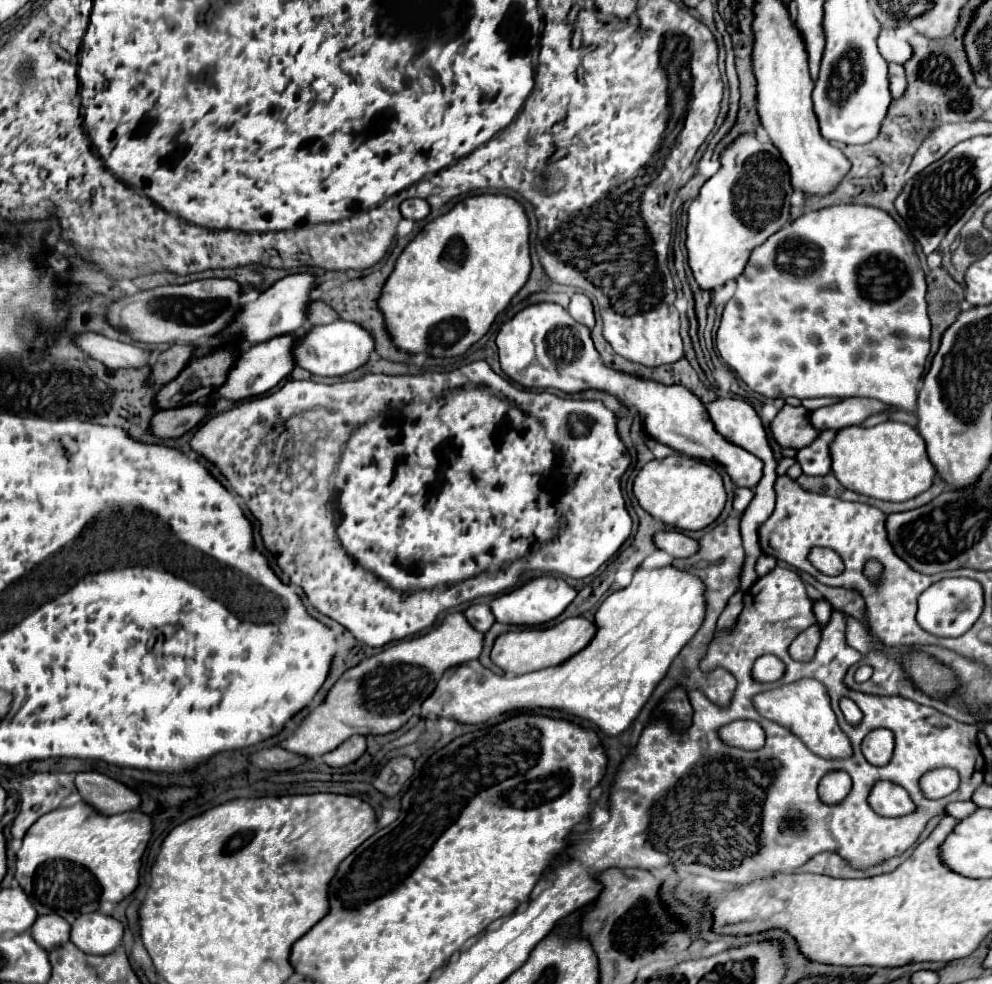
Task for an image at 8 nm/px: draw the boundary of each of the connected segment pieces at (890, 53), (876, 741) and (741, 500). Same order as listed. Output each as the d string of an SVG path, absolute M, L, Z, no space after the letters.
M884 29L878 41L878 49L886 63L896 63L896 65L904 65L912 55L912 49L904 39L898 39L894 31L884 31Z
M874 729L862 741L862 753L872 765L886 765L892 757L894 739L888 729Z
M736 489L736 493L734 493L734 511L738 515L742 515L752 499L754 499L754 491L752 489Z

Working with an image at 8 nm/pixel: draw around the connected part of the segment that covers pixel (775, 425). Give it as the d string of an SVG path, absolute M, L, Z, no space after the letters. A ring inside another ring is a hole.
M784 405L776 415L776 419L772 421L770 429L774 439L782 447L794 447L794 449L808 447L822 433L810 423L810 413L802 405L800 407Z

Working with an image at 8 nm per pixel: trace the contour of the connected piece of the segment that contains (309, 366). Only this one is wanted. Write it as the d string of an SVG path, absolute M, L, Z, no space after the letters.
M336 321L330 325L316 325L312 327L302 341L296 345L294 349L294 359L296 365L300 365L302 369L314 373L314 375L322 375L322 377L340 377L346 375L354 369L358 369L360 365L364 365L368 361L368 357L374 351L374 337L370 331L366 331L362 325L352 323L352 321Z

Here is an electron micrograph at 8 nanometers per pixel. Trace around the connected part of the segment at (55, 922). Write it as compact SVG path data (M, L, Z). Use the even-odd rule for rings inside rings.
M54 913L42 915L32 925L32 937L40 947L52 951L70 941L70 923Z

